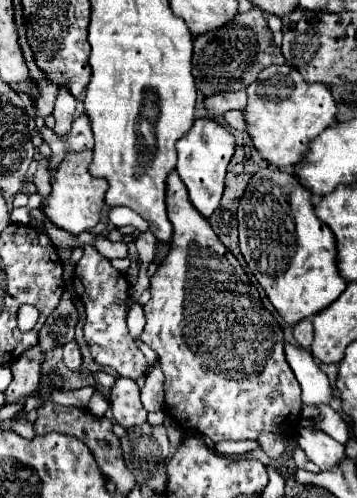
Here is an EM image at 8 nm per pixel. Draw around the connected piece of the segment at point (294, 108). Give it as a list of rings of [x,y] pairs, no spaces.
[[[271,65],[263,69],[257,81],[247,87],[247,95],[247,133],[261,157],[275,167],[293,167],[299,163],[307,155],[309,143],[335,123],[337,103],[329,87],[323,83],[307,83],[291,65]]]

